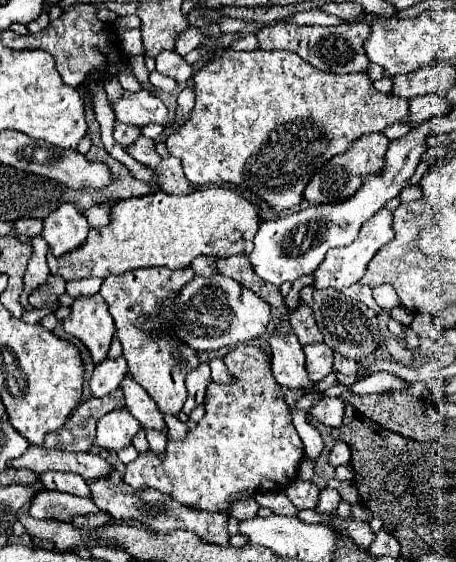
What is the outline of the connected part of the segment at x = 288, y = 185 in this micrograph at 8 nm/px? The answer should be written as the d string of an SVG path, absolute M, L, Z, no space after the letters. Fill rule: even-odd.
M227 49L223 55L207 61L205 67L193 75L193 85L195 85L195 107L191 111L189 121L177 133L167 137L169 155L181 159L185 177L193 185L223 185L223 183L243 185L249 193L253 193L255 197L265 201L275 213L287 213L291 209L295 209L303 201L303 189L307 187L311 177L329 159L333 159L335 155L345 153L347 147L351 147L359 137L369 135L369 133L381 133L387 125L393 125L393 123L405 123L409 119L409 115L411 115L409 99L401 99L401 97L397 97L393 93L379 93L373 87L373 81L365 71L363 73L347 73L347 75L335 75L335 73L319 71L313 65L309 65L307 61L303 61L297 53L291 53L291 51L263 51L263 49L233 51L233 49Z

